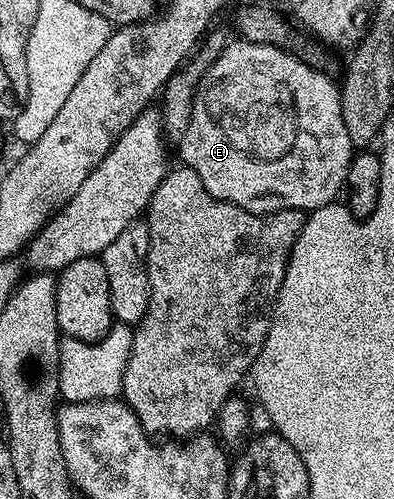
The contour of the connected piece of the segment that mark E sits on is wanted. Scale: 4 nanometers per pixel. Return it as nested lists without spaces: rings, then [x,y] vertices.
[[[238,38],[236,42],[230,42],[228,46],[225,46],[221,56],[207,69],[197,87],[194,105],[191,109],[190,124],[179,144],[181,155],[185,158],[182,159],[184,166],[195,169],[195,173],[199,173],[199,181],[203,181],[207,193],[211,193],[216,199],[221,199],[225,203],[234,203],[236,207],[241,207],[245,211],[258,213],[304,211],[308,213],[334,202],[340,196],[337,194],[342,194],[347,169],[355,158],[355,148],[343,123],[340,86],[336,82],[333,84],[323,72],[316,71],[315,68],[308,67],[305,63],[300,63],[293,55],[288,55],[288,50],[282,49],[280,46],[253,44],[243,38]]]

